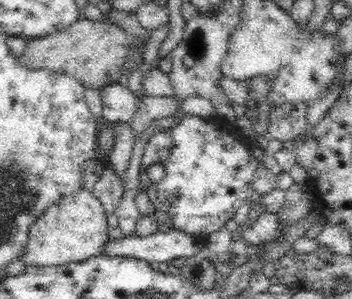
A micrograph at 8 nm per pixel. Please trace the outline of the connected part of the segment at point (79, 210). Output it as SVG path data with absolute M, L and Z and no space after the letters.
M82 188L76 195L66 196L47 212L28 232L26 253L20 257L26 266L55 267L63 263L81 263L91 256L100 255L108 243L108 214L102 204L87 189Z

